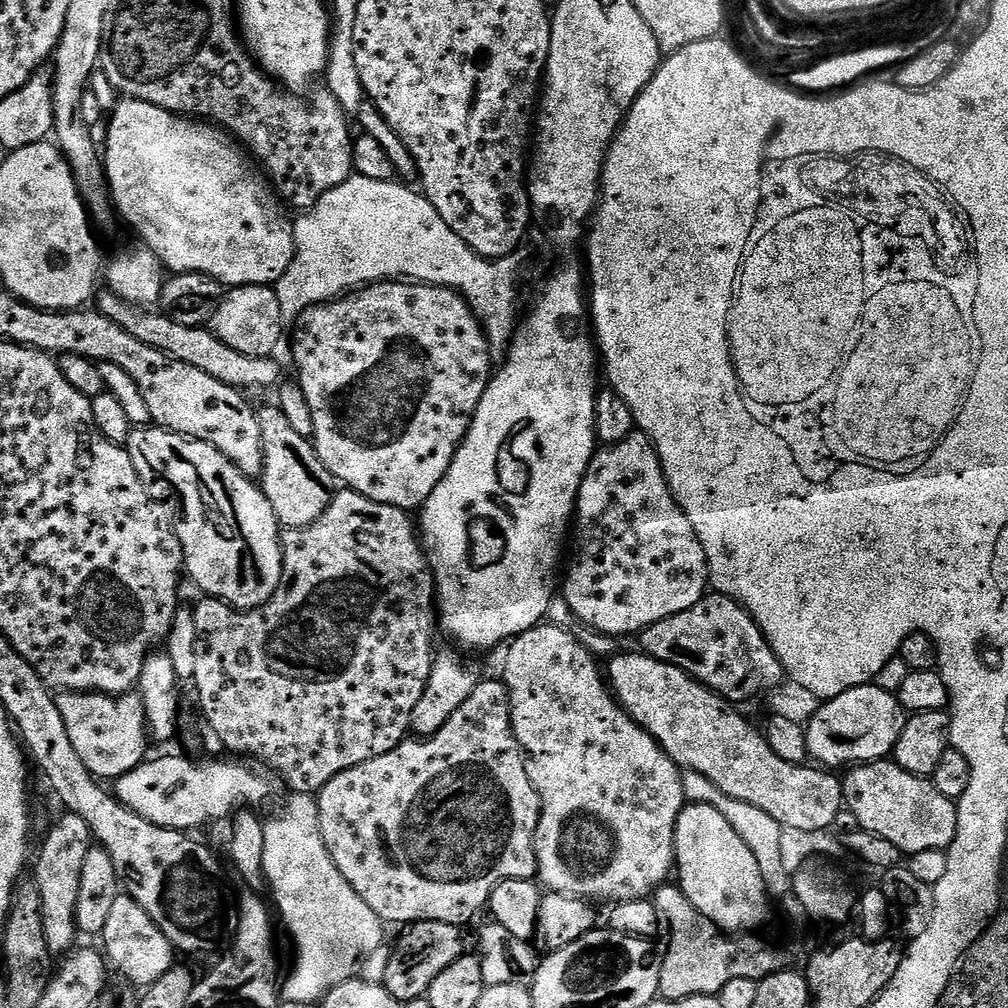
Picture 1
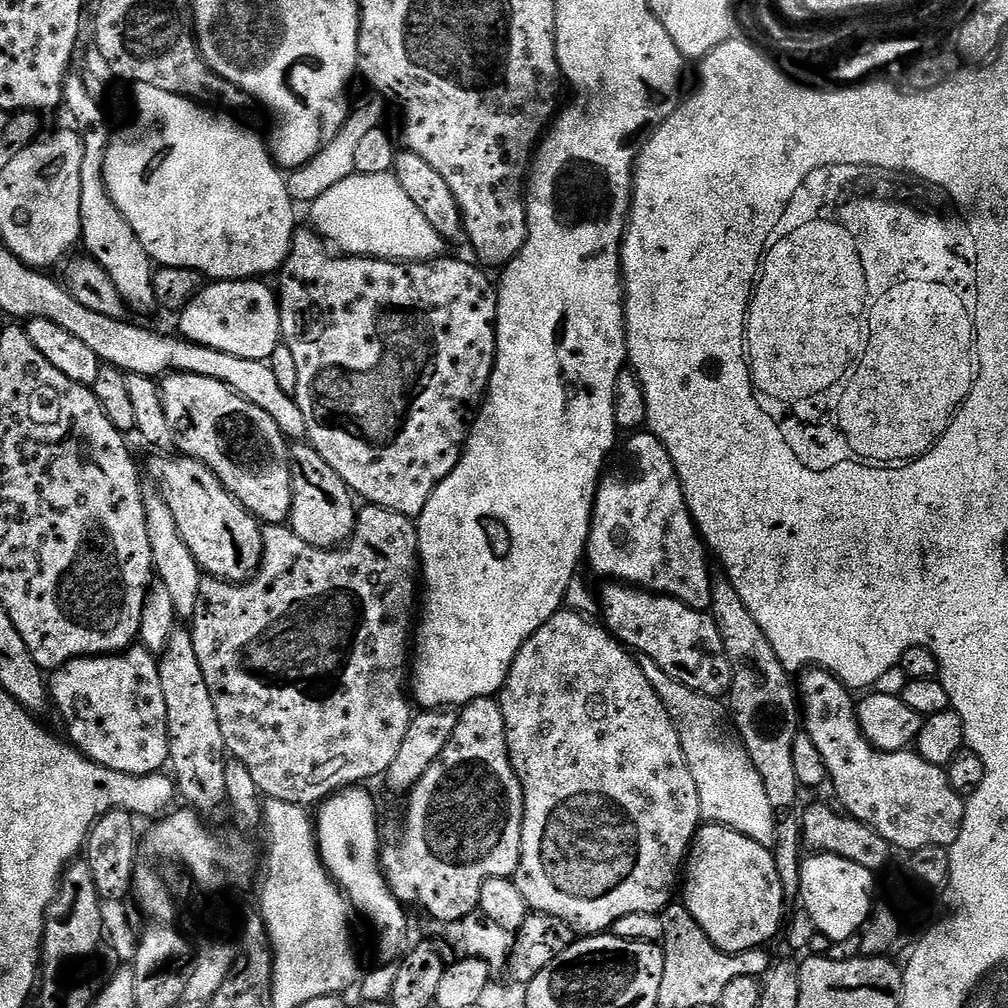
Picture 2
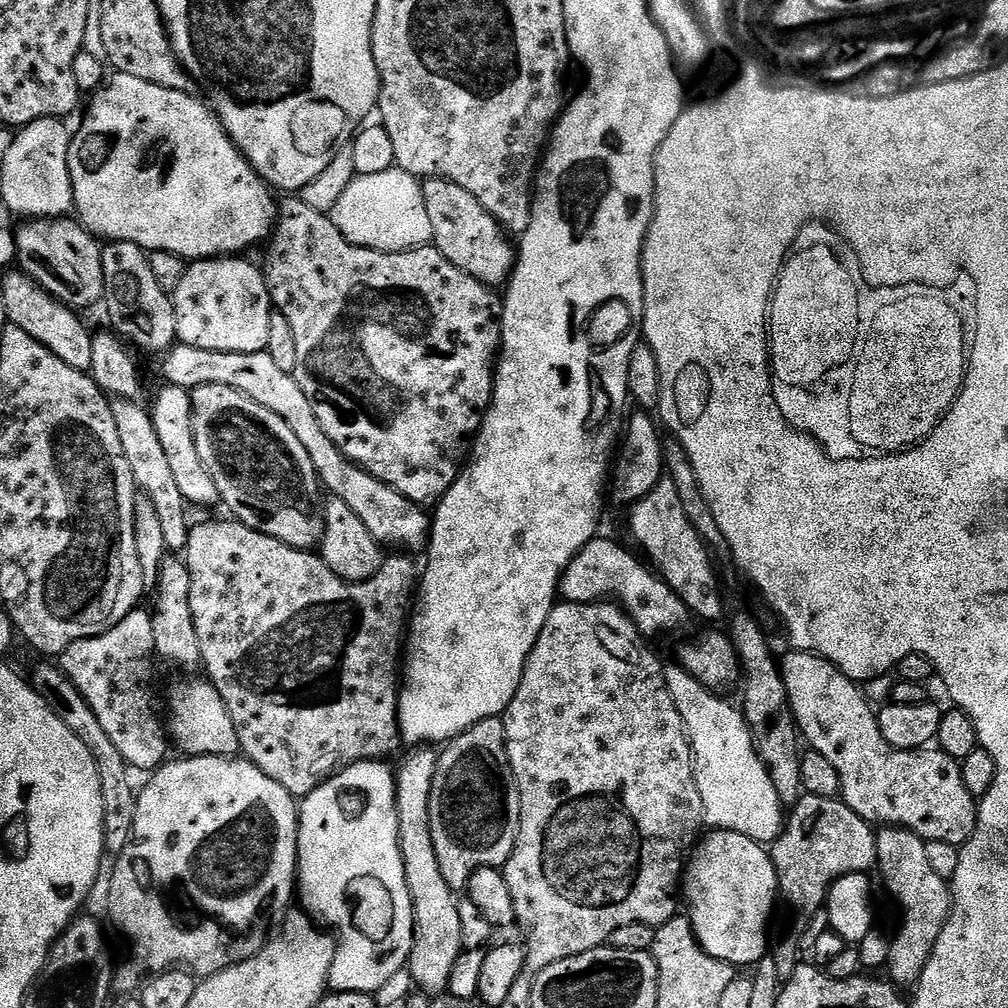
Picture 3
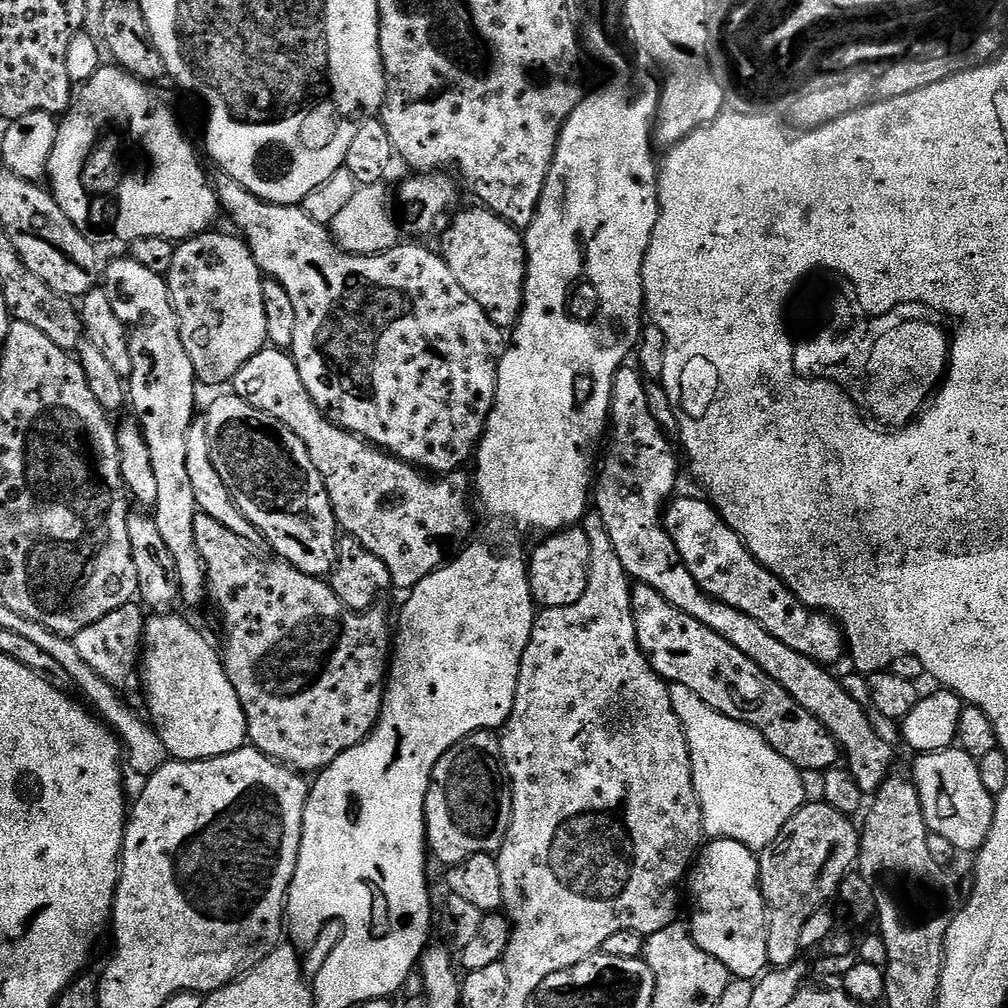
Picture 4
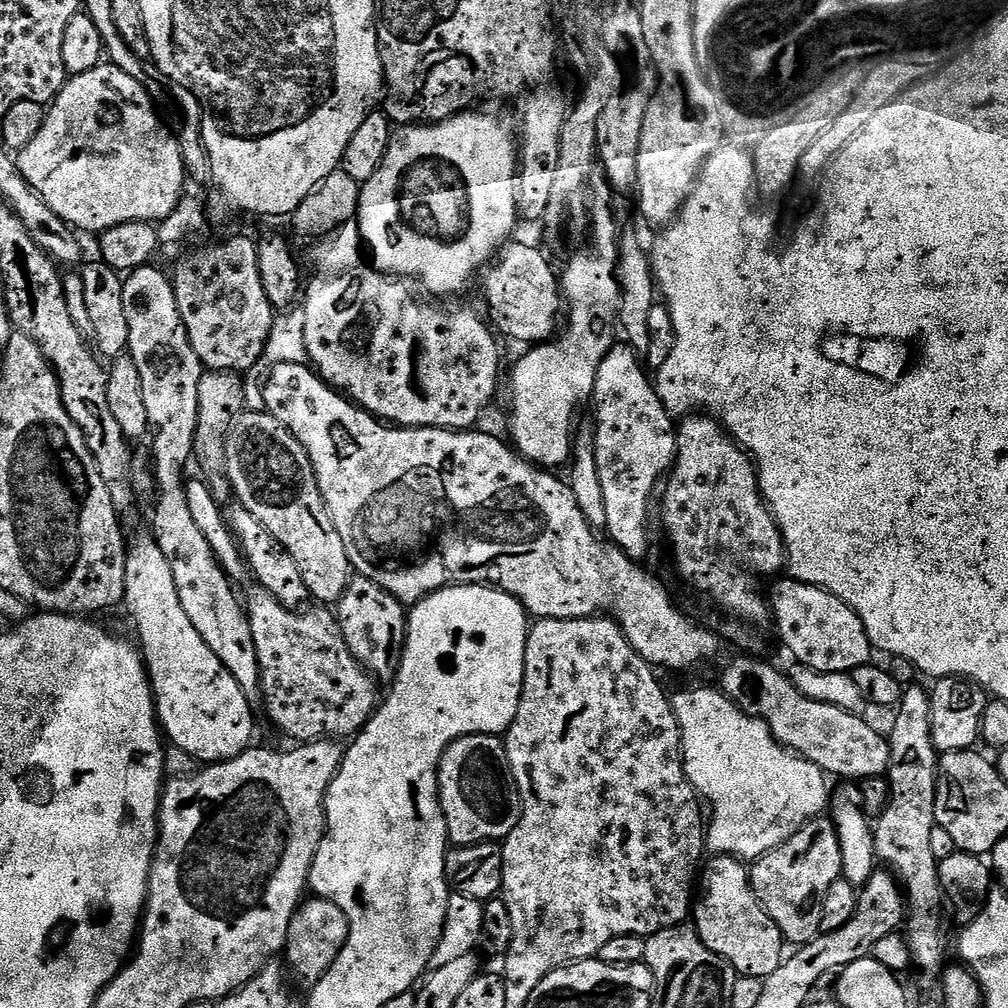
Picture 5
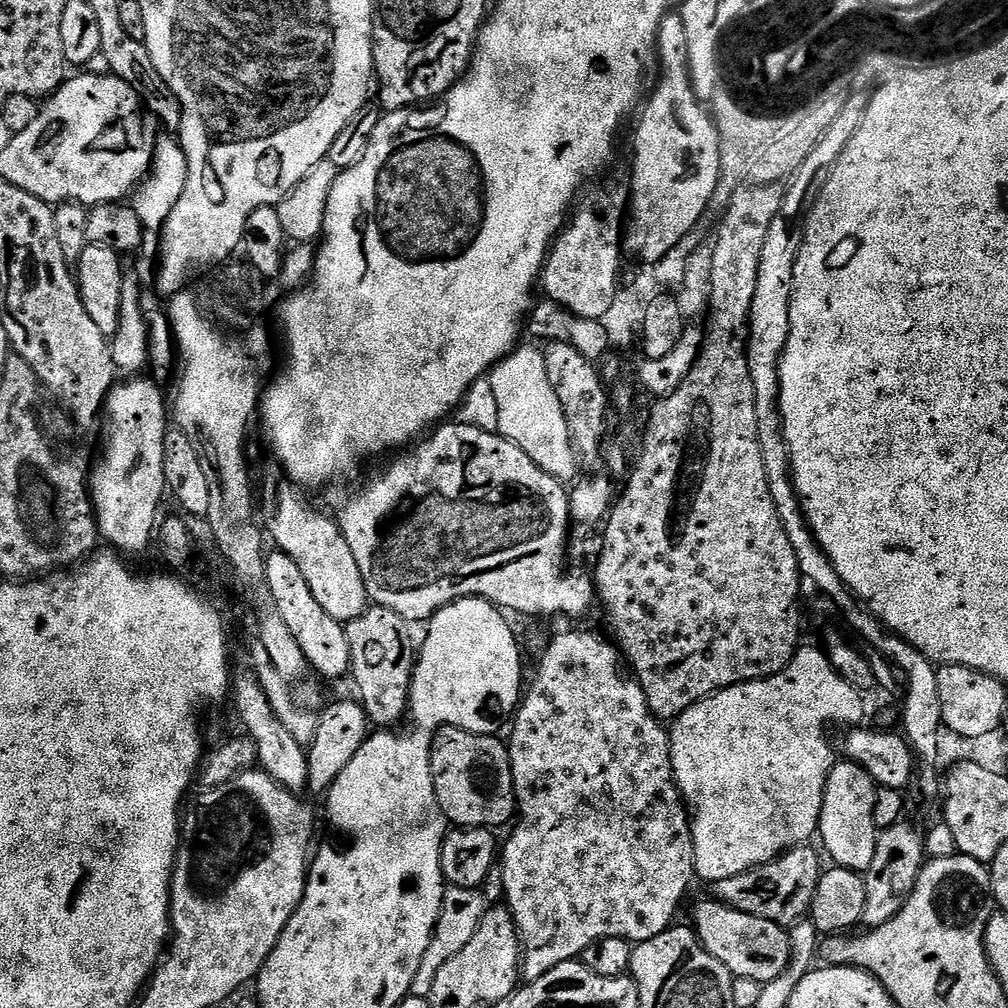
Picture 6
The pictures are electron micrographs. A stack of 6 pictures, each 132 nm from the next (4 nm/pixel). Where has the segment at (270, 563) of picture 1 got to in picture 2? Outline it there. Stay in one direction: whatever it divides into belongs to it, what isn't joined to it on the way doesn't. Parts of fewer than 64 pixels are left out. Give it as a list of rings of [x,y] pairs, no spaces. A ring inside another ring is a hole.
[[[156,454],[146,468],[146,476],[156,483],[155,491],[166,502],[174,520],[177,522],[178,534],[182,542],[190,550],[190,554],[207,575],[218,580],[227,580],[229,584],[243,584],[251,580],[260,568],[262,558],[262,524],[256,517],[250,515],[243,506],[218,482],[218,478],[205,466],[201,460],[193,460],[191,456],[175,454]]]

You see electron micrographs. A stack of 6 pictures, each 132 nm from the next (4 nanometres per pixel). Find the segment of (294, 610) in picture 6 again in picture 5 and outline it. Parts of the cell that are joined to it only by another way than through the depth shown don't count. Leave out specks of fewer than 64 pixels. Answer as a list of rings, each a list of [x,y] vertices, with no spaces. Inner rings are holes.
[[[232,502],[229,508],[227,505],[226,519],[244,554],[244,563],[247,564],[249,573],[253,577],[256,575],[255,583],[270,590],[270,594],[274,594],[274,598],[278,598],[282,606],[293,610],[303,609],[310,600],[306,581],[302,578],[302,570],[298,570],[298,562],[290,558],[278,538],[274,538],[274,534],[270,534],[270,530],[266,530],[266,526],[262,526],[262,522],[258,522],[258,518],[254,518],[254,514],[250,514],[250,510],[246,510],[246,506],[239,502]]]

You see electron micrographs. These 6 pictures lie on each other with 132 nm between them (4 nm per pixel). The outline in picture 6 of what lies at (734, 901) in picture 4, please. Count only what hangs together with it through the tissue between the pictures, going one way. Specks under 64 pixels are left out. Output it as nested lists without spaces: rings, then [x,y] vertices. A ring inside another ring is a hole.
[[[715,898],[707,899],[697,906],[694,923],[694,931],[704,948],[725,964],[733,977],[754,978],[763,986],[782,975],[790,962],[793,937],[788,937],[785,929],[766,918],[739,912]]]

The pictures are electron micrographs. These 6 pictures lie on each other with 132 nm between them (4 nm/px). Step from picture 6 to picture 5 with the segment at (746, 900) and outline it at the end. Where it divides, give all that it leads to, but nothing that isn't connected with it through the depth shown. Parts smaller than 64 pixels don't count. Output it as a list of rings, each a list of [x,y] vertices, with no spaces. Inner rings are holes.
[[[831,819],[808,821],[785,843],[770,850],[750,868],[752,892],[772,919],[777,933],[792,946],[809,944],[821,935],[822,902],[830,886],[842,876],[842,846]]]

